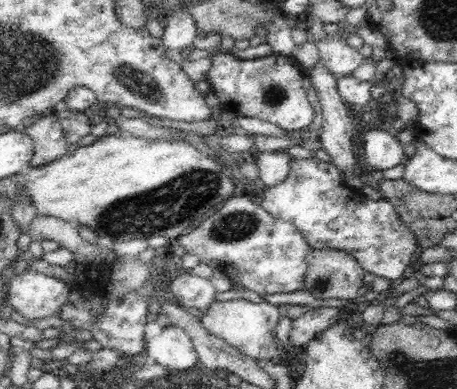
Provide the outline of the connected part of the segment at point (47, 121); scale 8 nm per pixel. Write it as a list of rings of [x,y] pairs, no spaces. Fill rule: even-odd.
[[[54,112],[40,115],[35,122],[21,129],[32,139],[34,145],[30,167],[46,166],[63,157],[72,148],[65,141],[63,126]]]

